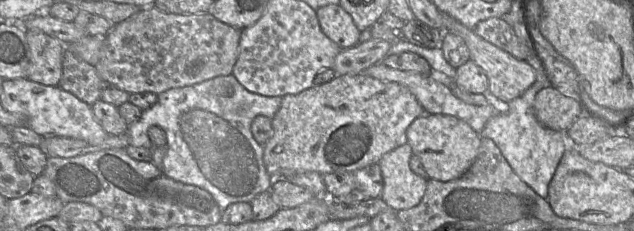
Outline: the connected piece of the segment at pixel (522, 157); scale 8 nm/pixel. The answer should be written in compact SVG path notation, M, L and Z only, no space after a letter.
M537 71L536 82L520 97L501 107L501 112L490 118L481 131L481 137L491 139L500 149L514 172L527 183L537 194L548 200L549 184L557 166L568 148L565 132L553 131L542 126L533 113L536 94L548 87Z

